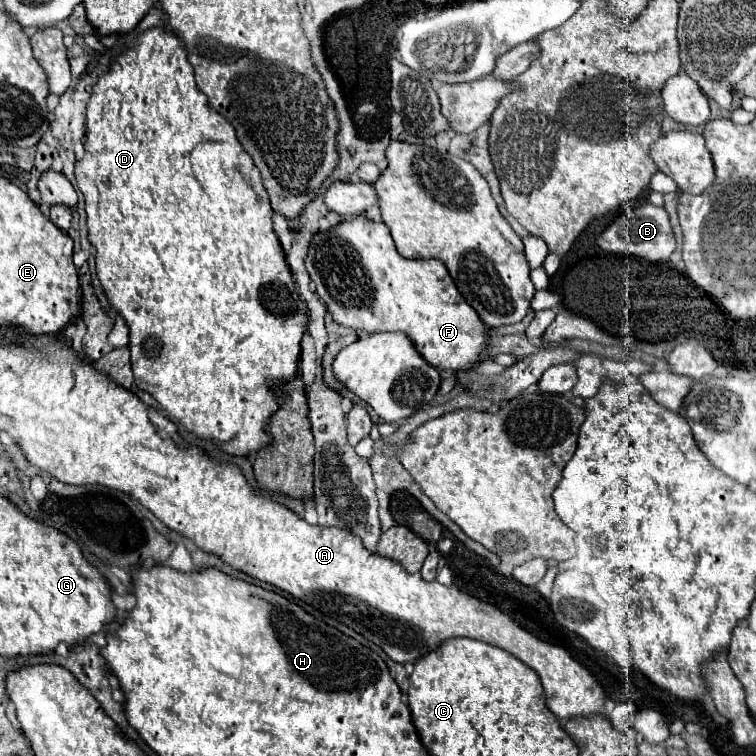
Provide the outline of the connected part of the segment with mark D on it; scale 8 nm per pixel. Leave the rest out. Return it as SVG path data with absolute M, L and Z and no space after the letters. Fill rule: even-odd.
M150 29L142 33L126 53L110 67L110 71L98 79L94 93L86 109L86 153L76 163L76 181L86 199L88 215L88 239L96 247L96 273L104 295L112 309L116 309L130 329L130 361L136 379L136 387L150 393L162 409L168 411L186 431L206 441L210 439L216 449L236 457L248 457L250 453L272 447L272 435L266 427L272 415L280 409L282 397L274 391L272 383L290 383L296 379L300 361L300 343L308 329L308 311L302 301L284 259L280 241L272 227L272 207L268 193L264 191L260 173L252 163L252 157L236 141L232 125L216 113L206 95L194 83L192 65L186 59L186 51L180 39L164 29Z

